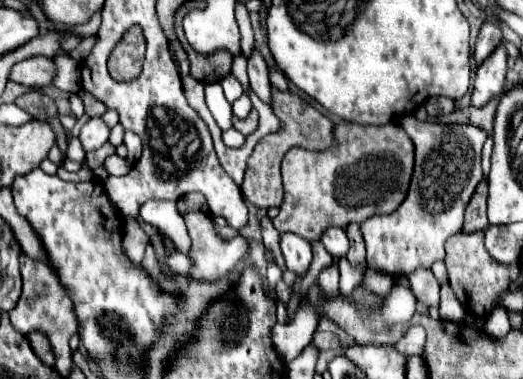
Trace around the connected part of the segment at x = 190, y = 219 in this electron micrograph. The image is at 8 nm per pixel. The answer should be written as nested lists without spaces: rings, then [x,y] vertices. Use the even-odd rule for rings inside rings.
[[[193,211],[193,213],[187,213],[187,215],[185,215],[185,223],[187,223],[189,235],[191,235],[191,241],[193,241],[193,249],[191,249],[189,257],[191,257],[193,263],[195,263],[195,267],[189,271],[189,275],[195,277],[195,279],[207,279],[207,281],[221,279],[221,277],[229,275],[229,271],[249,253],[249,241],[247,241],[243,235],[233,237],[231,243],[219,239],[219,235],[215,233],[213,217],[211,217],[211,215]]]

